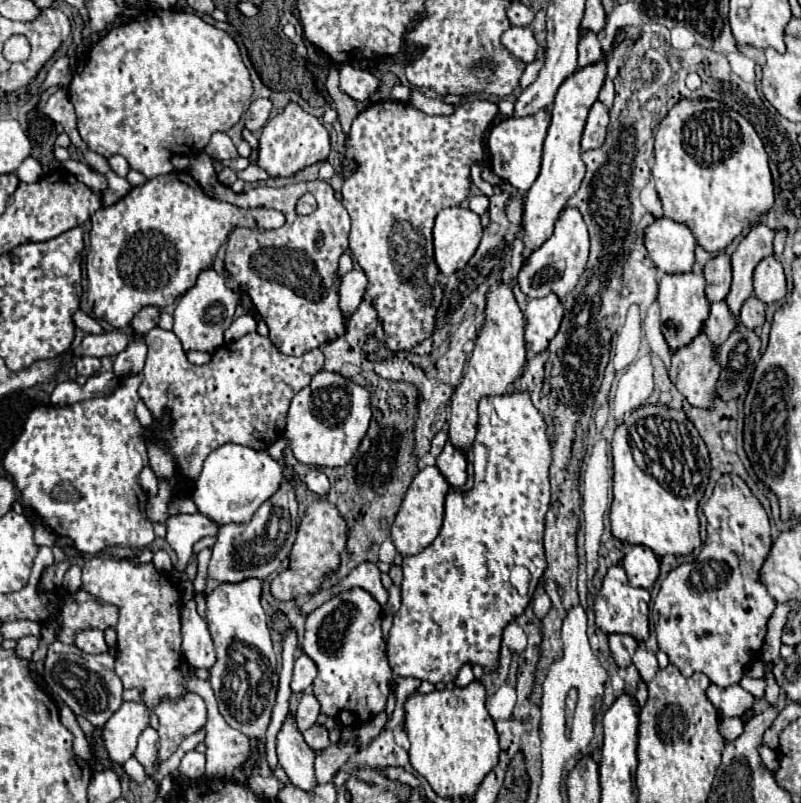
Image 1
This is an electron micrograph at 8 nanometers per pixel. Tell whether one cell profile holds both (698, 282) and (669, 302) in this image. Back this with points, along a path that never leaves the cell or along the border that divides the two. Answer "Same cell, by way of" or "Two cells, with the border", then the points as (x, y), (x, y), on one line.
Same cell, by way of (670, 303)

